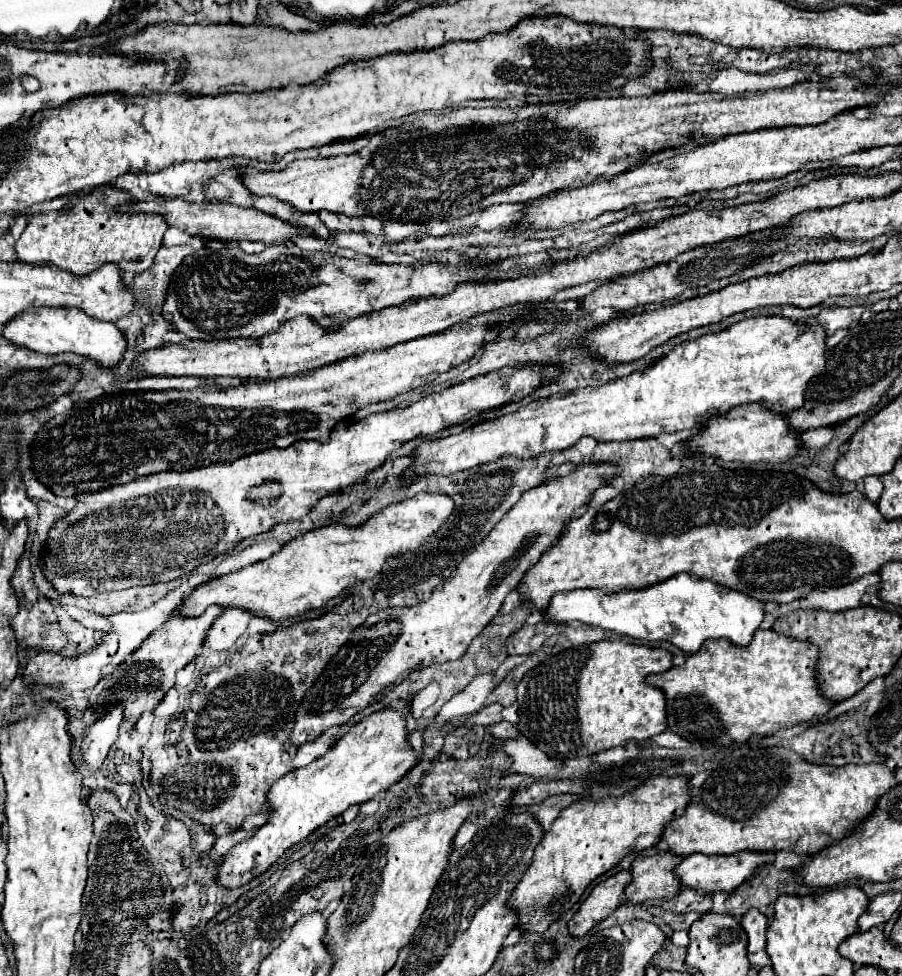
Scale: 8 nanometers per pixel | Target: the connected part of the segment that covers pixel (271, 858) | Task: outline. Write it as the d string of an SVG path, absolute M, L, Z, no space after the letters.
M393 708L375 712L357 726L351 726L325 756L279 778L267 792L267 804L271 810L267 822L251 838L241 840L227 852L221 868L217 870L219 884L223 888L245 886L269 870L287 848L305 840L319 826L343 814L349 806L367 802L379 792L389 790L419 760L419 752L411 746L409 736L411 732L403 712Z

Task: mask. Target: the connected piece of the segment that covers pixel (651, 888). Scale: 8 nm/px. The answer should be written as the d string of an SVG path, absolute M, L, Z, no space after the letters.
M669 852L635 858L631 866L633 880L625 890L627 900L633 904L643 904L677 896L681 882L675 878L673 870L681 860L683 856L671 856Z

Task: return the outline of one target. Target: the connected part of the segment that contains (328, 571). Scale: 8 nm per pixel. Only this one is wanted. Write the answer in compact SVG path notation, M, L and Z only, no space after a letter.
M419 492L405 502L387 506L377 516L371 516L363 526L347 528L343 524L331 524L305 532L283 544L283 548L271 558L201 584L189 598L181 602L177 614L191 618L203 614L207 606L217 604L223 608L241 608L253 616L277 622L313 608L321 608L329 598L339 596L351 580L363 582L379 574L389 556L419 548L427 536L431 536L451 516L451 512L453 500L449 496Z

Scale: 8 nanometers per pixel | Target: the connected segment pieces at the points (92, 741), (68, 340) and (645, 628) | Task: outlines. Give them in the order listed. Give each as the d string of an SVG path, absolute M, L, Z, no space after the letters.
M109 706L107 714L101 720L95 720L95 724L87 728L87 734L81 744L81 760L85 762L89 772L101 770L103 760L107 758L117 738L121 720L123 720L123 710L119 706Z
M41 306L41 308L31 308L25 312L19 312L19 316L11 318L5 324L5 328L1 328L1 334L13 344L21 344L21 346L27 346L27 348L43 352L43 354L77 352L77 354L97 360L103 366L115 366L121 360L125 346L127 346L125 336L113 322L95 320L95 318L83 314L83 310L61 308L61 306L59 308Z
M677 574L643 590L625 590L617 594L605 594L601 590L561 592L553 596L545 618L555 622L579 620L589 626L649 642L663 640L671 642L685 654L695 654L701 644L711 638L727 638L735 646L747 646L753 640L753 634L761 628L765 618L763 606L763 602L711 580Z

